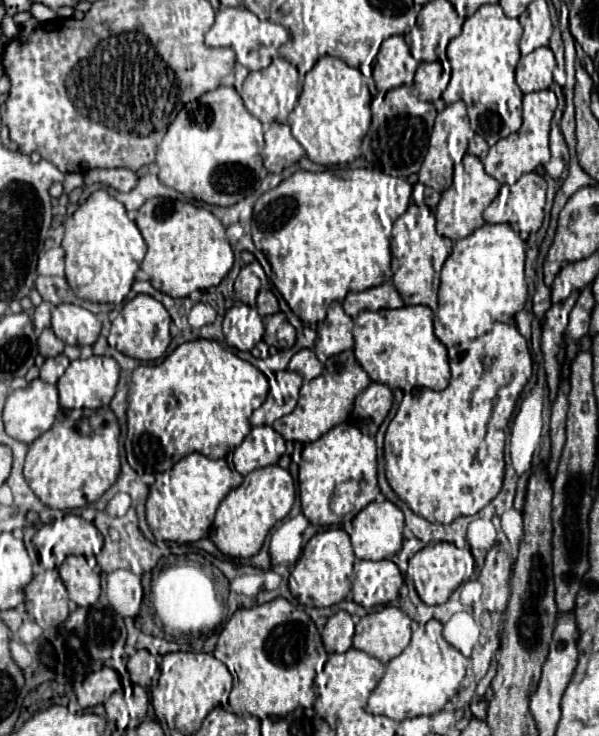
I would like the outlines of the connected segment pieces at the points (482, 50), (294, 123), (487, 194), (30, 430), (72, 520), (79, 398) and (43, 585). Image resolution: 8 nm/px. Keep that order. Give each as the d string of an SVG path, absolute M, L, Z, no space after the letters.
M484 4L474 16L466 18L460 36L452 38L448 44L452 78L442 98L446 104L464 100L472 130L490 146L522 126L524 94L514 80L514 70L520 60L520 36L522 28L516 18L508 18L498 4Z
M322 56L314 64L314 68L306 74L302 94L298 98L296 108L288 116L288 124L292 128L294 138L302 144L302 148L306 150L306 154L312 162L326 166L326 164L348 164L348 162L354 162L356 158L360 158L360 144L362 144L364 134L370 128L370 106L373 97L375 97L370 94L370 91L368 92L370 79L373 79L373 75L366 77L360 69L352 68L344 60L332 58L332 56Z
M466 154L462 158L462 170L457 170L457 165L454 167L452 186L442 192L442 198L436 206L436 230L440 232L440 236L446 236L456 242L472 234L476 228L480 228L484 224L482 212L496 198L498 190L500 184L484 172L480 158Z
M38 378L38 380L32 380L26 388L14 390L6 398L4 412L2 412L2 422L4 422L6 432L12 438L16 438L16 440L20 440L24 444L30 444L54 424L58 410L60 410L60 406L58 406L58 390L56 390L56 386L52 386L52 384Z
M64 514L62 518L44 524L32 538L40 554L40 564L44 568L58 568L70 554L99 554L103 547L103 536L91 523L82 516Z
M90 356L86 360L84 358L72 360L56 384L60 390L60 406L62 408L100 408L110 404L116 392L118 374L120 374L120 366L110 356Z
M56 570L32 578L26 586L26 610L42 628L60 626L68 618L68 592Z

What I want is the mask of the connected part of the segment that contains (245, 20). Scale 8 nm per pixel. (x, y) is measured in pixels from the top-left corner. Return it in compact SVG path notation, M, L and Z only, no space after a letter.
M220 8L217 11L214 11L214 26L206 32L206 44L232 48L236 52L238 62L242 66L246 66L248 70L266 68L270 64L272 56L278 54L278 48L290 40L288 28L284 28L283 24L274 24L272 20L269 20L270 10L268 10L266 20L260 20L260 16L256 16L244 8Z

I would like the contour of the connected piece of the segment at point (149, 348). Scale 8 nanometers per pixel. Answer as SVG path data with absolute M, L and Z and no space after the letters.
M140 294L134 300L126 302L122 308L122 314L112 322L108 344L120 350L122 354L138 360L156 360L166 352L170 344L170 324L172 320L166 308L152 296Z

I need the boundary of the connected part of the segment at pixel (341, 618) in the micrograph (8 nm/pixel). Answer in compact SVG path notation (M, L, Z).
M344 610L330 616L322 630L322 642L324 642L324 648L328 654L346 652L348 648L352 648L353 636L354 622L351 615Z

